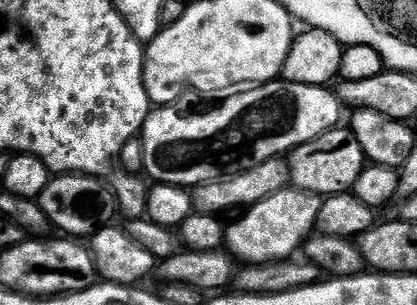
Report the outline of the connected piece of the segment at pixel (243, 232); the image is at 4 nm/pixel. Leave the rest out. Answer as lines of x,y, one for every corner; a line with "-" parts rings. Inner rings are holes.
287,189
272,193
264,201
245,212
243,219
235,221
224,231
224,243
235,260
251,263
277,263
291,258
294,250
301,248
318,226
318,214
323,196
310,191
-
311,230
311,231
310,231
-
230,246
230,247
229,247
-
242,259
242,260
241,260

